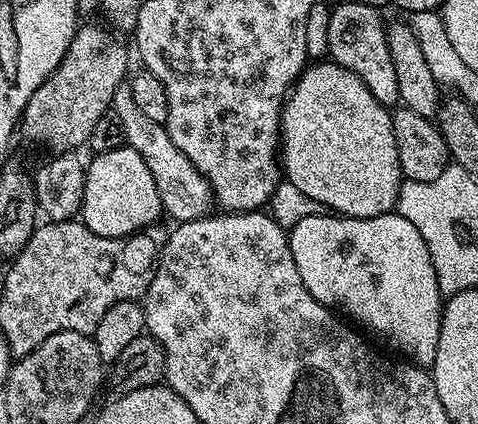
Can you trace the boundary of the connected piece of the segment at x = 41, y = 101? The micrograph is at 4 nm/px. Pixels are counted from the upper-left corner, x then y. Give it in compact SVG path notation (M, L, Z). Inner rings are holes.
M79 25L75 29L68 52L50 73L48 80L44 80L44 84L32 92L32 100L28 100L20 115L20 134L28 141L51 150L51 155L85 147L96 120L100 120L100 116L113 107L116 88L127 81L126 65L130 58L126 55L126 46L110 38L111 31L102 26Z

